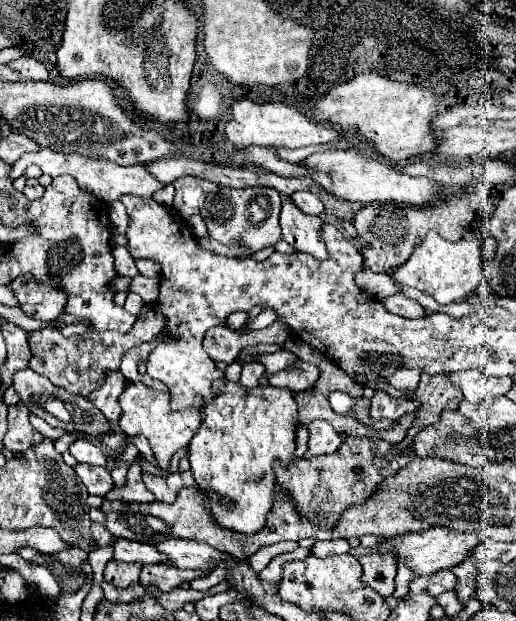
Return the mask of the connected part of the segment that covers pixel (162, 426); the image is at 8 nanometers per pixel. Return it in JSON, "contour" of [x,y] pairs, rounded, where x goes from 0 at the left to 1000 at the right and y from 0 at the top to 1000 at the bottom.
{"contour":[[[246,617],[231,649],[234,649],[234,694],[242,700],[281,700],[293,713],[293,723],[304,736],[304,746],[324,755],[331,736],[359,723],[370,710],[370,704],[378,700],[378,694],[390,684],[390,659],[382,652],[374,652],[370,659],[359,662],[331,662],[331,643],[328,639],[277,639],[277,617]]]}

